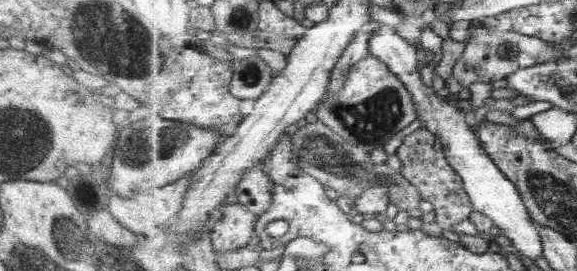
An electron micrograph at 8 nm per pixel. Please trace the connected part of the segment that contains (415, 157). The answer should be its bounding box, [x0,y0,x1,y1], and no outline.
[396,128,475,231]

